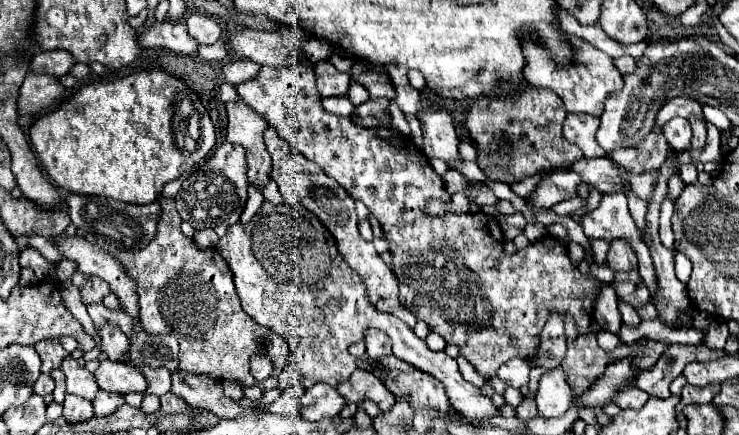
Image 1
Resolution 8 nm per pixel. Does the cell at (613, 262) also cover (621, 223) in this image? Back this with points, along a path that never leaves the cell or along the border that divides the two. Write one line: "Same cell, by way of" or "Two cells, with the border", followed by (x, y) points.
Two cells, with the border (610, 242), (612, 240), (617, 239), (624, 239), (628, 241), (628, 244), (632, 247), (633, 253), (635, 253), (635, 255), (637, 256), (638, 271)

